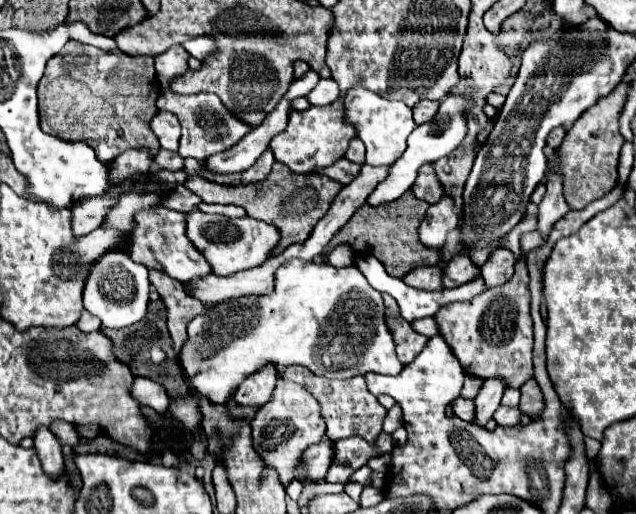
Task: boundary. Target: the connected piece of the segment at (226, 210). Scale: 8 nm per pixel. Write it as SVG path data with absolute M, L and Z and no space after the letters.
M200 203L198 209L206 211L206 213L220 213L224 217L242 217L242 215L246 215L246 211L242 211L240 207L234 207L234 205L208 205L208 203Z

